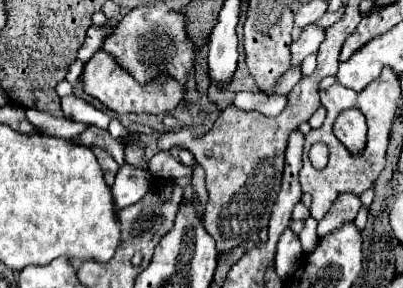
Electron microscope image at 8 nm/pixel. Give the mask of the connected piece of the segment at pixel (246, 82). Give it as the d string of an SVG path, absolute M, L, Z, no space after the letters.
M238 47L238 49L240 49L240 61L238 61L238 69L236 69L234 77L232 77L232 83L228 85L228 91L230 91L230 93L238 93L238 91L256 93L256 91L260 91L260 89L258 89L254 77L252 77L250 71L248 71L248 65L246 65L246 61L244 61L244 49L242 49L242 47Z

